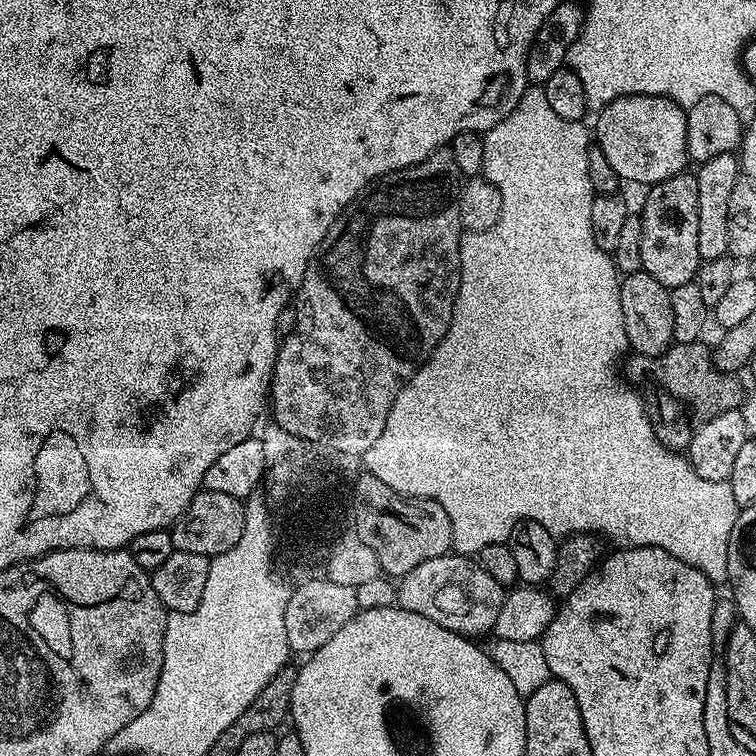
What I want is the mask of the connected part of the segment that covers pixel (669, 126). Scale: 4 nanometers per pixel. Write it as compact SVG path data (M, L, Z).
M623 96L599 109L594 128L594 140L598 143L598 151L606 156L606 162L618 174L621 181L632 184L651 186L666 178L676 176L689 167L688 147L686 146L686 122L688 117L685 109L667 100L664 96Z

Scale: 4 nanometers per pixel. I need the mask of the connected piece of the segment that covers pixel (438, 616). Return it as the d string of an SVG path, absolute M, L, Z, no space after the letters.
M449 554L430 558L430 562L422 562L422 566L414 566L406 575L399 577L396 585L396 604L410 610L414 614L422 614L422 618L430 618L430 622L438 622L438 626L446 626L446 630L457 632L460 636L481 638L488 636L494 622L498 622L498 610L502 610L505 589L486 570L482 570L475 559L464 554Z

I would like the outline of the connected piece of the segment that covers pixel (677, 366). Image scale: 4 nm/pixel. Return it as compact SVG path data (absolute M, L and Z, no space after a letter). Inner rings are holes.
M704 342L673 343L672 347L657 356L632 354L627 360L627 379L636 386L644 384L642 395L659 440L667 441L668 436L687 437L694 426L710 422L710 418L723 412L735 412L741 407L743 386L736 381L733 373L724 372L716 365L713 349L707 348Z

